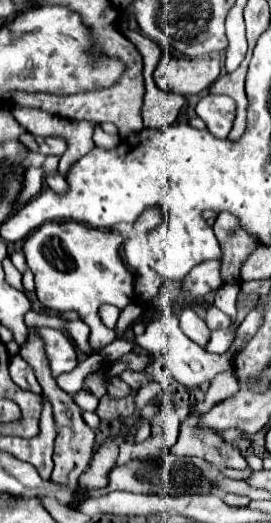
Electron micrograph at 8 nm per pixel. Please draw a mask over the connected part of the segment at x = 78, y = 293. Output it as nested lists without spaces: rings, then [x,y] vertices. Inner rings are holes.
[[[46,222],[24,244],[26,264],[34,274],[38,300],[54,314],[78,312],[90,326],[93,354],[116,338],[116,332],[100,322],[98,308],[102,304],[126,308],[134,300],[134,276],[120,256],[126,240],[122,232],[98,230],[80,222]]]

